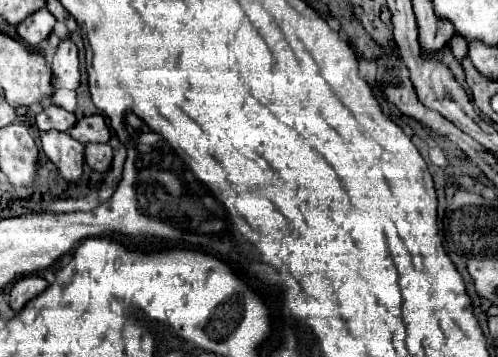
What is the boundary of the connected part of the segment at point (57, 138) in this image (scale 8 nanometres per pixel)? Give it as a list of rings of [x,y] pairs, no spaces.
[[[56,130],[42,132],[42,150],[52,164],[60,170],[60,174],[68,182],[78,182],[82,178],[84,166],[84,146],[76,142],[70,134],[62,134]]]

